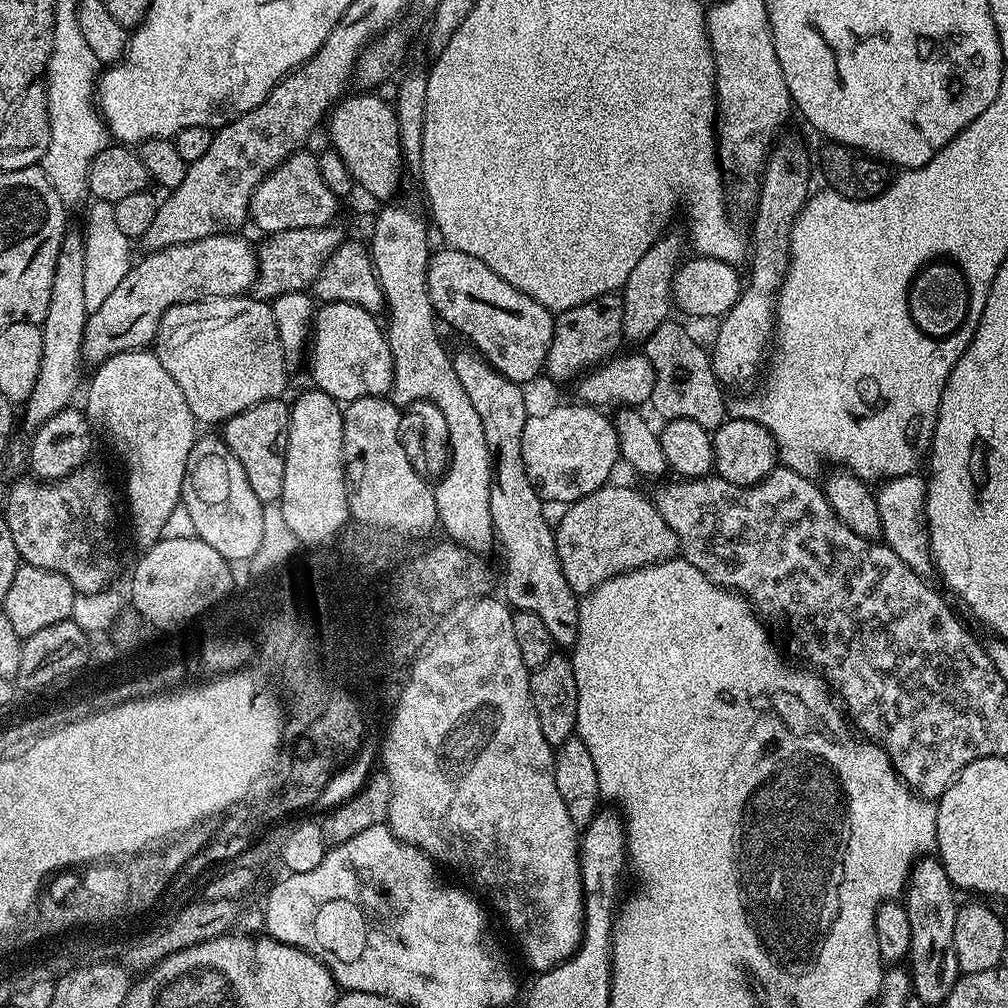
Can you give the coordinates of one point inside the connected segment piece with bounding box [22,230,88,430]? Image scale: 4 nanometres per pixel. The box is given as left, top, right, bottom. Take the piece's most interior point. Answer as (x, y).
(62, 329)

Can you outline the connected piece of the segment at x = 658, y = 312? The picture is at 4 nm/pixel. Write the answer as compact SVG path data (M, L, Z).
M668 239L657 240L654 246L650 246L650 250L646 250L646 254L642 254L642 258L638 258L638 262L630 265L623 277L622 326L624 327L625 341L646 341L650 338L650 334L654 334L654 330L658 330L658 326L662 326L664 320L669 319L668 308L670 309L672 297L672 273L681 256L679 242Z

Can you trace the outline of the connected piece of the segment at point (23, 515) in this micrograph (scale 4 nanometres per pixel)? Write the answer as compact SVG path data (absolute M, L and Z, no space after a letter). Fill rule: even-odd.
M83 466L60 480L27 479L9 487L2 512L21 561L62 574L77 593L105 591L116 576L116 544L108 537L112 508L100 489L99 470Z

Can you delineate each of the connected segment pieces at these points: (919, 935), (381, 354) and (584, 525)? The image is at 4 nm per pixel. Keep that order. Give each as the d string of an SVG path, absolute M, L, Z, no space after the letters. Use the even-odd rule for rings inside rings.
M922 858L916 862L906 888L906 907L910 920L910 950L906 964L910 969L913 993L925 1006L939 1006L961 975L954 954L954 918L958 907L955 894L939 859Z
M324 302L315 309L314 331L310 336L310 356L312 352L312 380L317 389L337 402L351 402L367 396L387 397L392 391L392 355L388 337L373 313L362 306L350 302Z
M605 486L563 509L560 525L555 525L556 553L566 574L566 582L577 594L593 592L602 582L613 580L633 568L673 559L680 552L680 540L666 526L647 495L632 488Z

